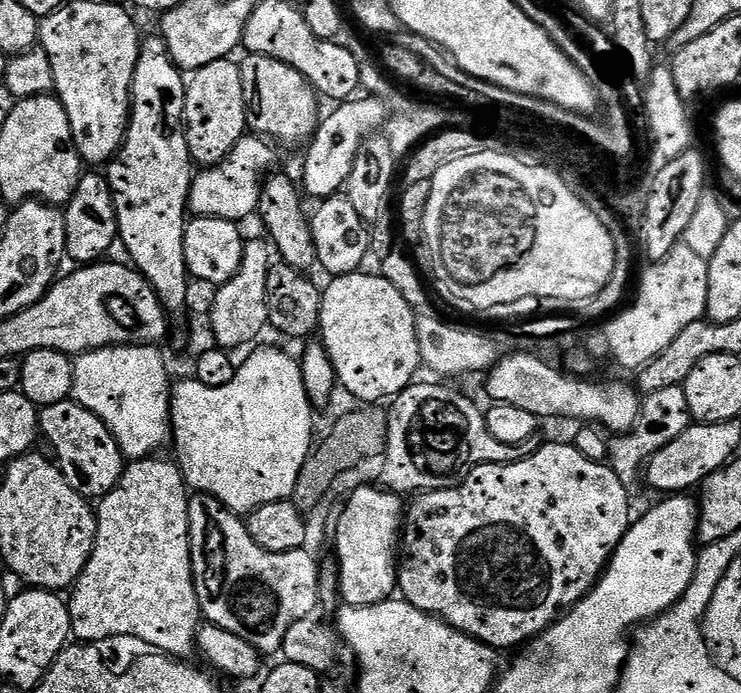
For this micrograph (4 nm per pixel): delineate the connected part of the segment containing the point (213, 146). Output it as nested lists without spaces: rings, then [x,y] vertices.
[[[225,58],[218,62],[210,62],[210,66],[202,66],[191,73],[184,89],[184,130],[193,165],[201,169],[221,164],[230,154],[230,150],[234,150],[234,146],[249,131],[246,98],[242,98],[242,74],[240,65],[235,59]]]

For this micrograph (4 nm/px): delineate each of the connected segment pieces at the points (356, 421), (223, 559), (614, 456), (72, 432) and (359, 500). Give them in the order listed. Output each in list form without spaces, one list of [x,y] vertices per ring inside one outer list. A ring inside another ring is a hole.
[[[361,406],[353,414],[336,420],[331,436],[319,443],[295,483],[295,493],[291,500],[299,512],[310,514],[310,511],[325,501],[323,496],[312,496],[312,488],[320,488],[320,484],[328,484],[328,480],[336,484],[342,474],[348,473],[362,462],[383,457],[388,449],[388,432],[388,413],[380,406]]]
[[[196,494],[189,499],[188,537],[192,543],[192,573],[194,574],[194,582],[196,583],[201,617],[207,623],[214,626],[222,626],[222,630],[230,630],[230,634],[238,634],[238,638],[246,638],[246,642],[250,642],[250,646],[254,646],[261,654],[268,654],[268,652],[279,653],[283,649],[284,639],[286,638],[286,633],[290,630],[290,626],[294,626],[294,622],[302,622],[309,619],[315,613],[312,611],[318,608],[320,604],[320,564],[318,560],[315,560],[308,553],[308,550],[304,548],[290,550],[289,552],[262,550],[262,546],[258,546],[258,542],[254,542],[254,538],[250,538],[250,530],[247,523],[237,513],[231,512],[222,502],[215,500],[214,497],[207,494]]]
[[[669,386],[666,390],[658,390],[658,394],[644,396],[640,405],[640,417],[636,419],[636,423],[629,431],[611,437],[608,460],[614,474],[618,474],[622,486],[627,488],[629,493],[636,494],[640,484],[642,488],[642,473],[650,457],[658,454],[662,446],[674,442],[674,438],[678,438],[678,434],[682,434],[682,430],[686,430],[689,424],[693,423],[689,410],[683,387]]]
[[[71,398],[40,408],[39,413],[39,435],[48,439],[51,455],[68,485],[89,502],[103,500],[110,490],[114,490],[126,467],[126,457],[112,432],[98,417],[90,414],[90,410]]]
[[[383,486],[356,488],[336,520],[336,557],[340,573],[340,598],[355,608],[393,599],[398,588],[398,553],[406,504]]]

